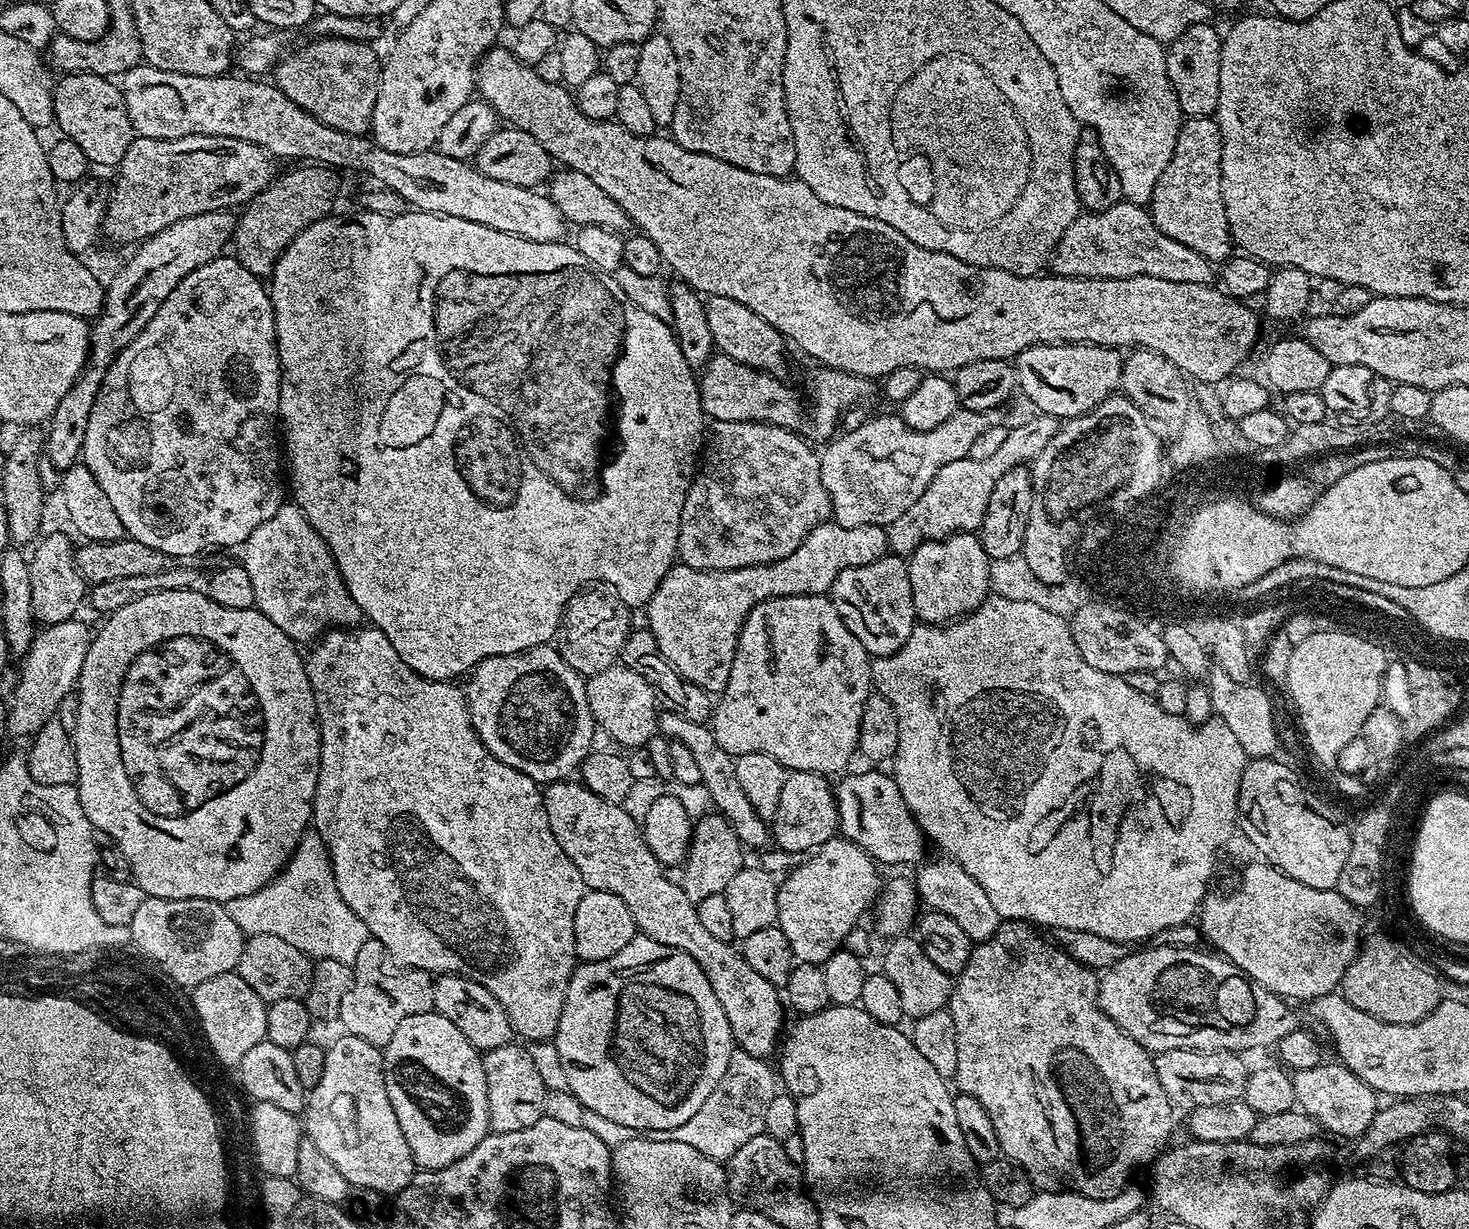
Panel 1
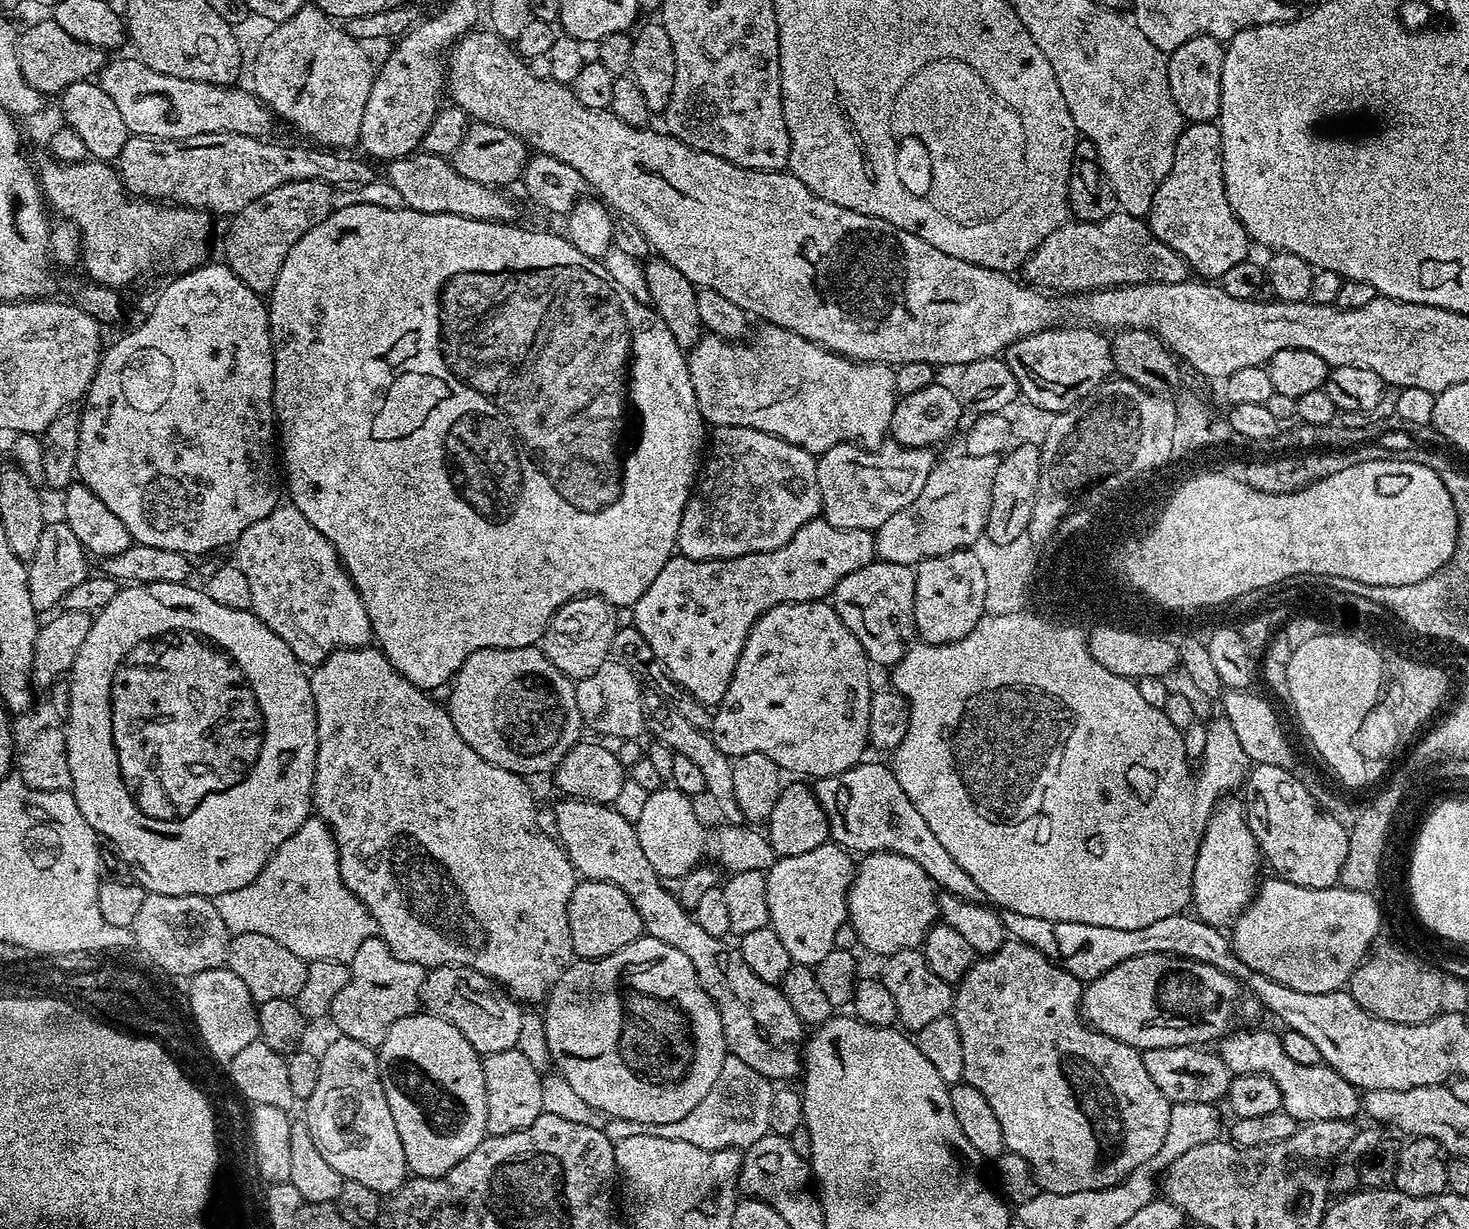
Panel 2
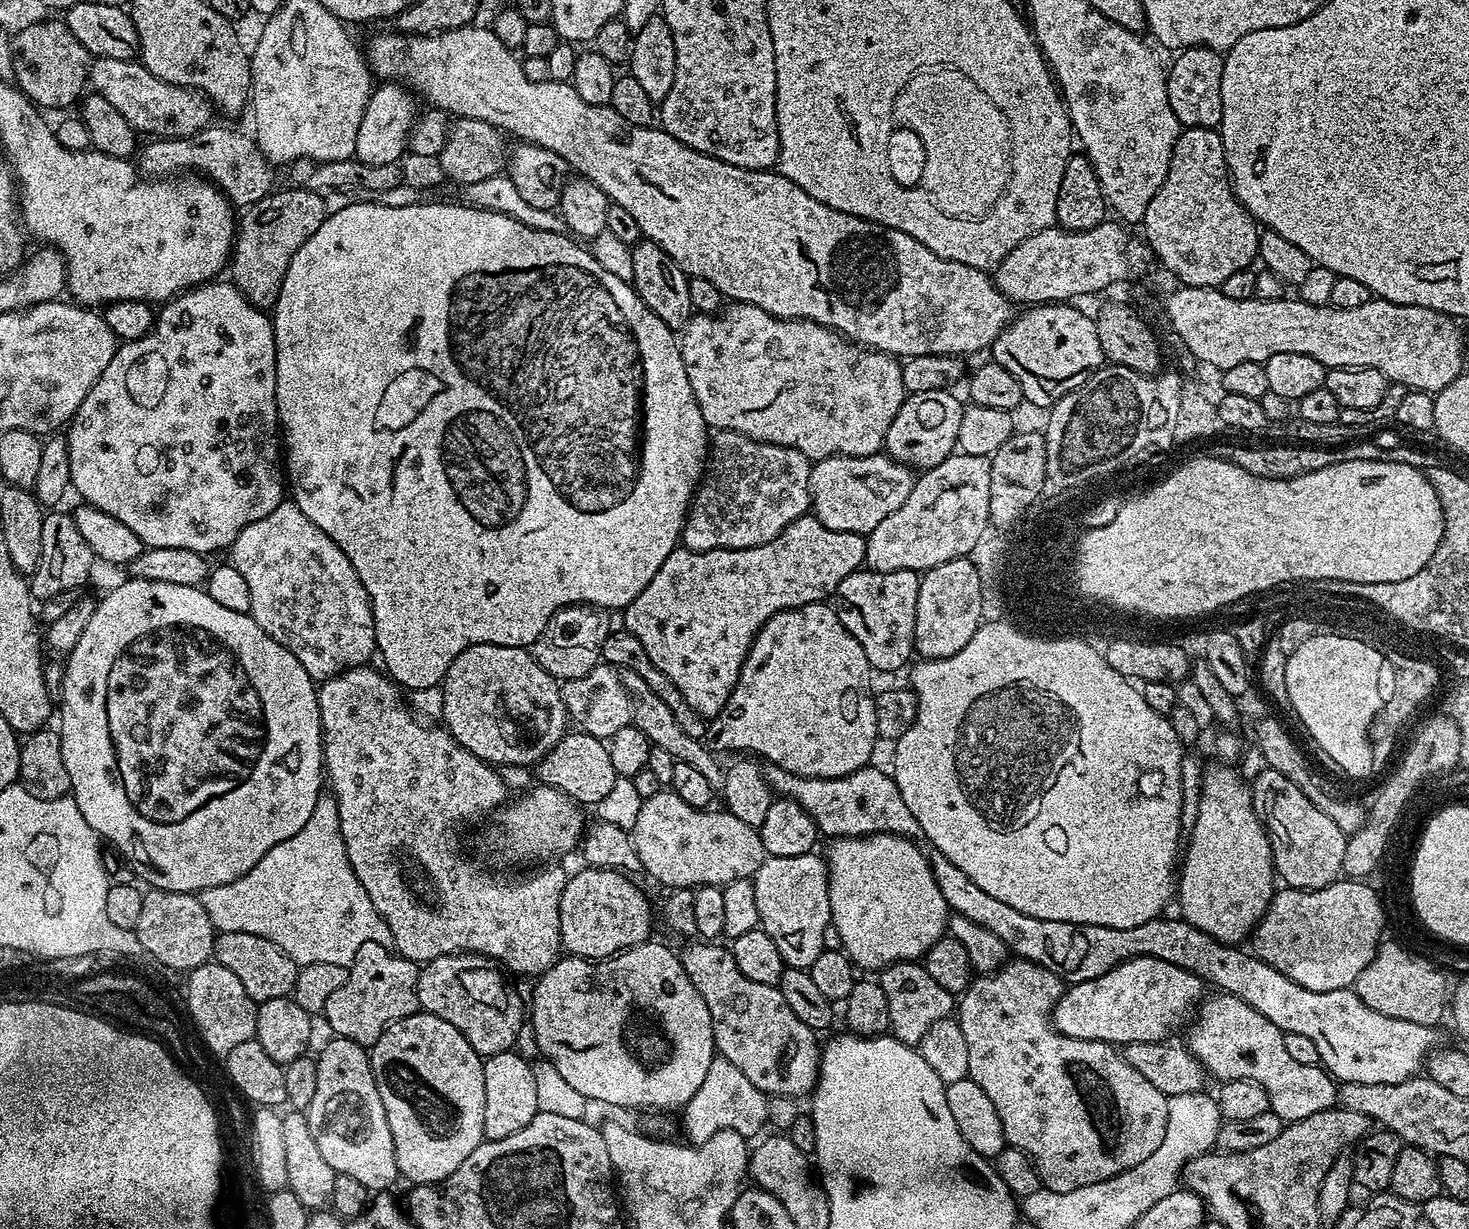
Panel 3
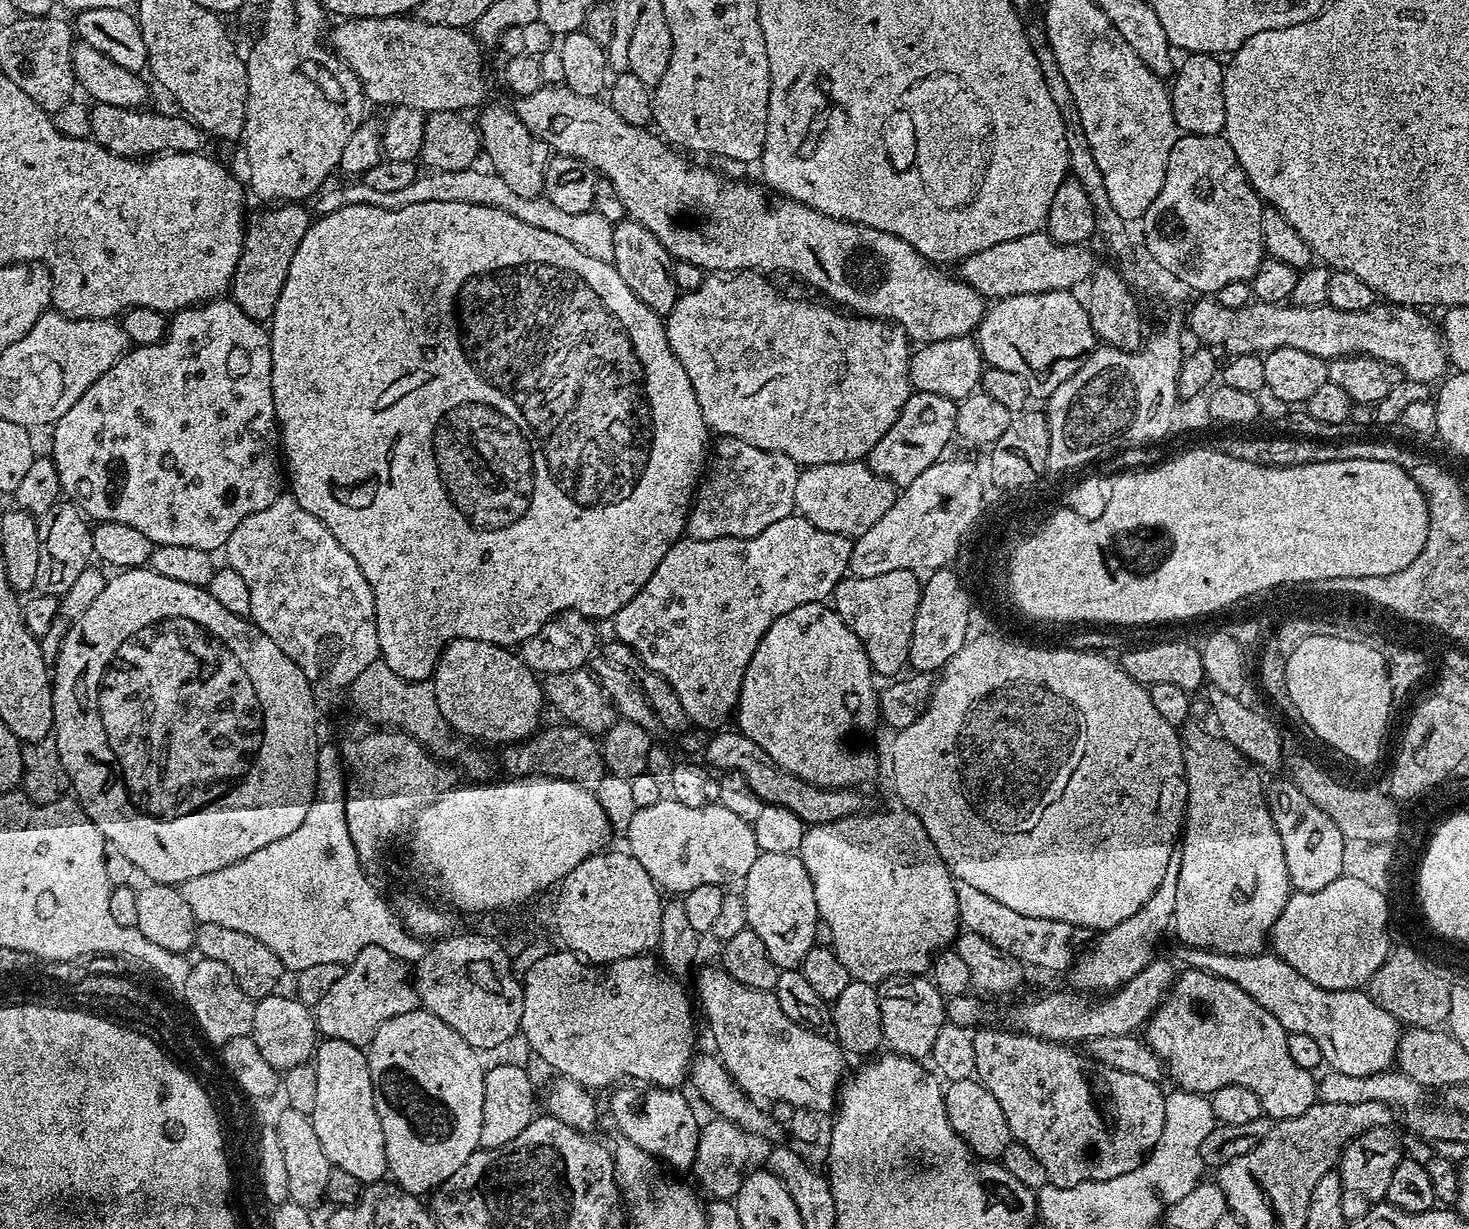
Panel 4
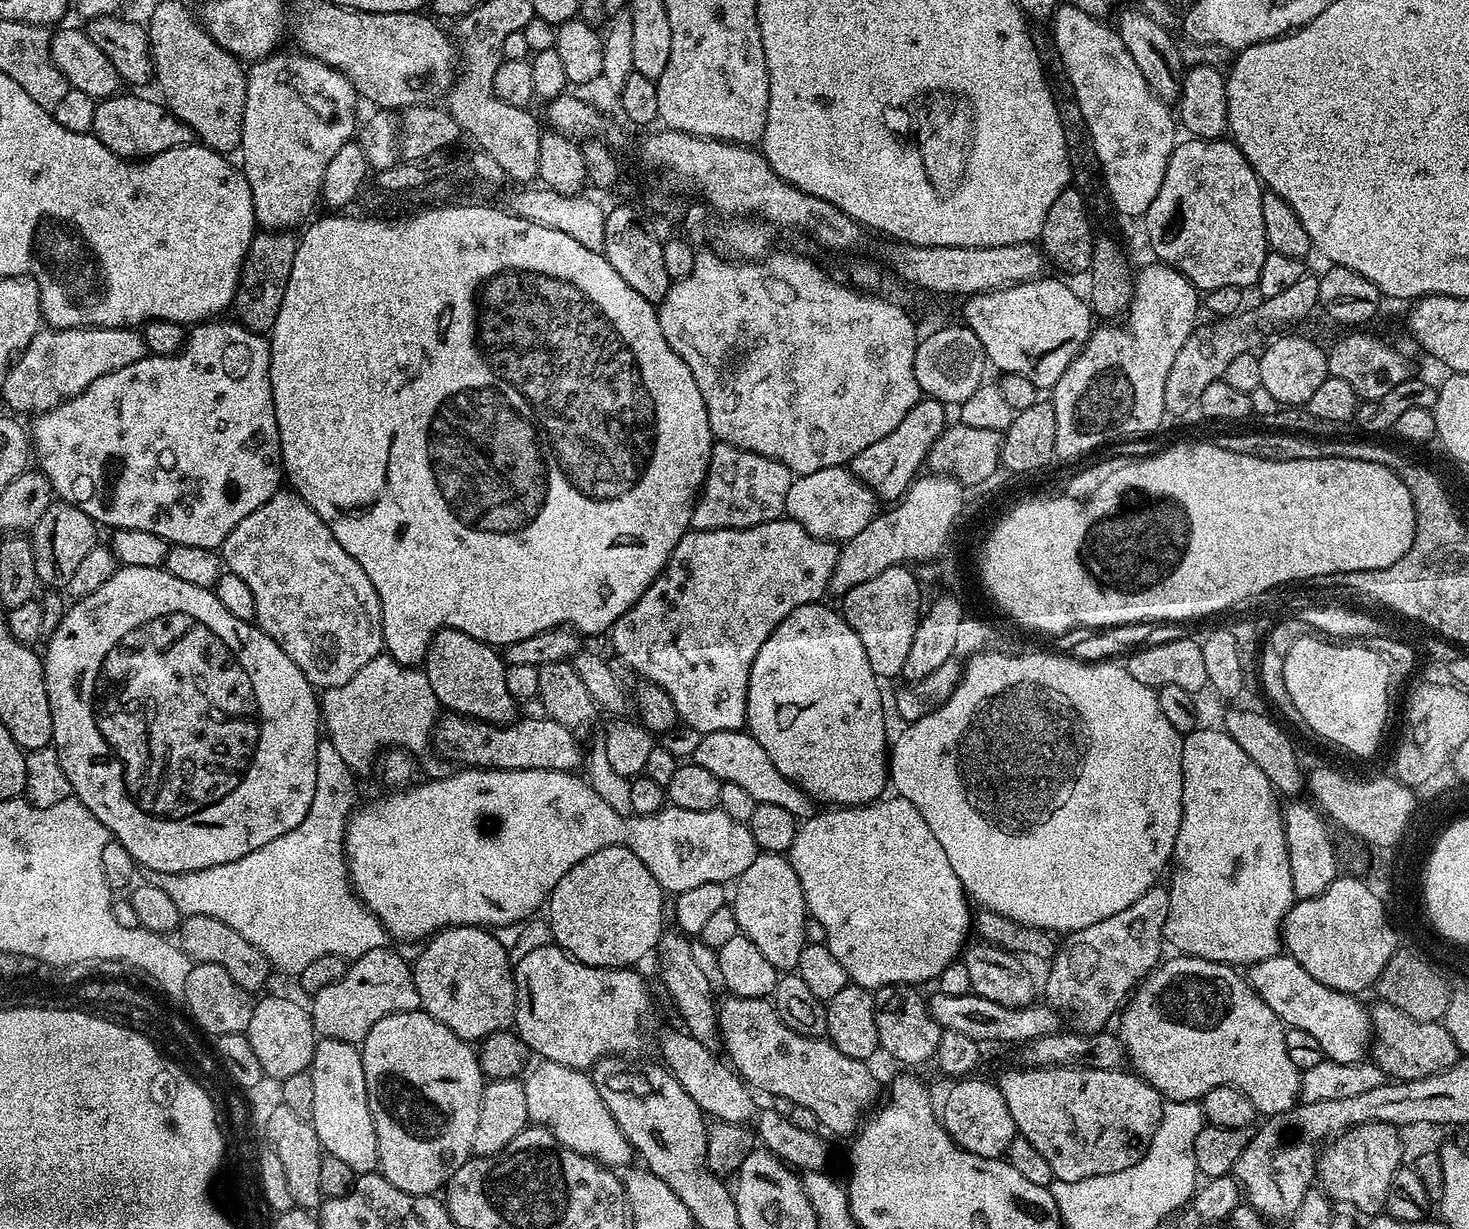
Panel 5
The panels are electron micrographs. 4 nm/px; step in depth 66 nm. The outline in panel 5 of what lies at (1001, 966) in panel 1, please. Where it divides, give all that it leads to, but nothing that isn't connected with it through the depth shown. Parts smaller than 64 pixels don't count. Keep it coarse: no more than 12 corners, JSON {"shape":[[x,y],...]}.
{"shape":[[1015,1067],[1018,1135],[1055,1179],[1144,1157],[1166,1101],[1128,1070]]}

